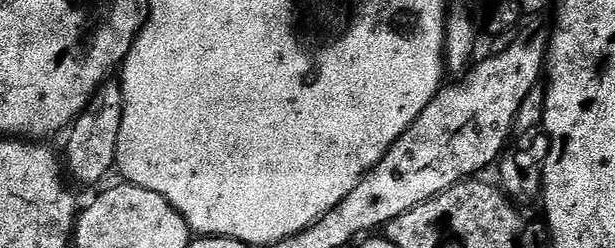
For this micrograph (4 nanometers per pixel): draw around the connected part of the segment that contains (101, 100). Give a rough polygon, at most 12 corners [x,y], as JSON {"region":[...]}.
{"region":[[105,81],[68,130],[64,169],[101,186],[115,168],[124,95]]}

